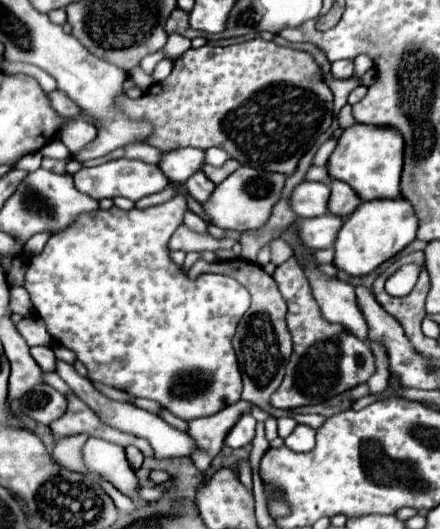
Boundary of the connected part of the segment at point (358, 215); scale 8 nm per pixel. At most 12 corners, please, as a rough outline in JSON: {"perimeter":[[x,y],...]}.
{"perimeter":[[407,199],[361,203],[341,225],[333,265],[367,275],[417,231]]}

